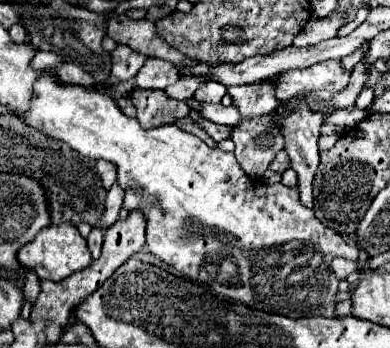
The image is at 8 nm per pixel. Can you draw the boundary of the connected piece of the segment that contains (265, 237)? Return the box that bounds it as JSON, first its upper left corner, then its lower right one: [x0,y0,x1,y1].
[21,73,359,317]

